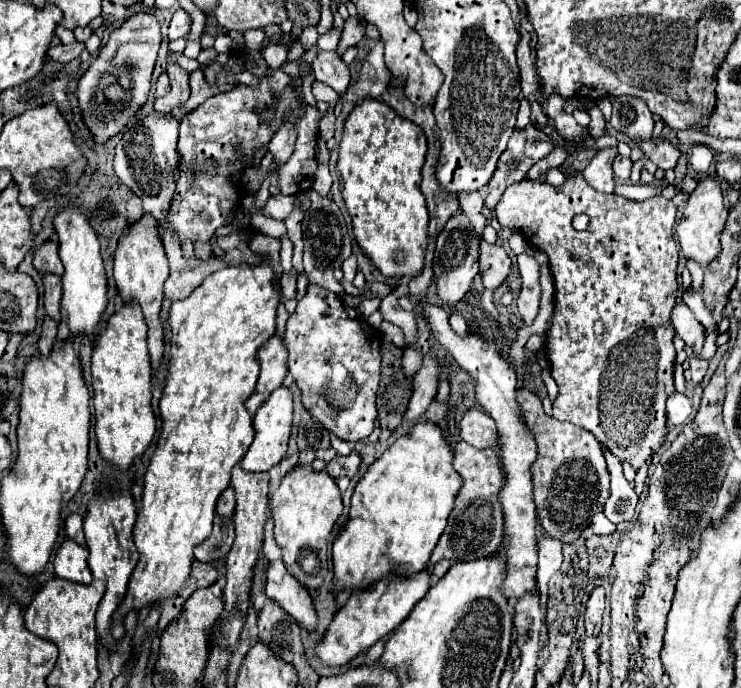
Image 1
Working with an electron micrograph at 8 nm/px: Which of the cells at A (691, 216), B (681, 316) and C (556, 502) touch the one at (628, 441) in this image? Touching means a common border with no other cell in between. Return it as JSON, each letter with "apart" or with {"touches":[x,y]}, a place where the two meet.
{"A":{"touches":[675,235]},"B":{"touches":[671,320]},"C":{"touches":[578,426]}}

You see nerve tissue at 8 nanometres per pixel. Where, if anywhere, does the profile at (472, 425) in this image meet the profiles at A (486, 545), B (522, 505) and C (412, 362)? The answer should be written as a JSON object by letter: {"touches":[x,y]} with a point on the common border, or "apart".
{"A":{"touches":[475,447]},"B":{"touches":[495,424]},"C":"apart"}

